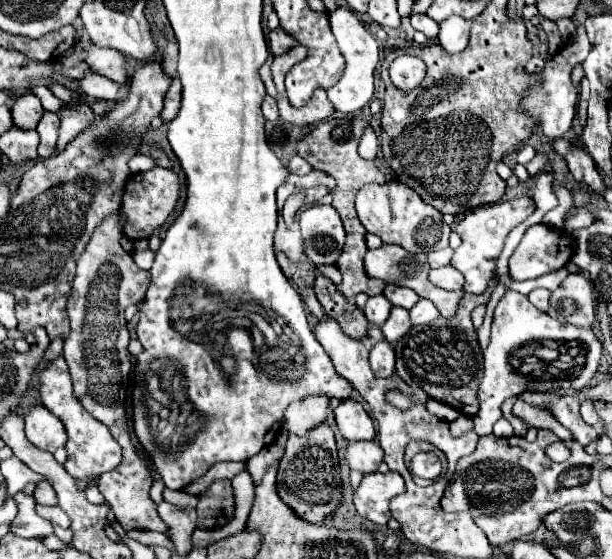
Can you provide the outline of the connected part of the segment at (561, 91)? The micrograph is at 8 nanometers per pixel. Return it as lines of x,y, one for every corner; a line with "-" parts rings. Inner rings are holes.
579,25
575,31
575,37
565,47
561,47
561,51
557,51
553,57
549,57
541,71
531,73
535,77
535,85
531,85
527,89
521,105
523,105
525,115
535,119
539,123
541,131
549,139
557,139
571,129
571,123
575,117
575,105
577,105
577,97
579,97
577,87
571,83
571,69
575,65
579,65
589,55
591,49
593,49
593,45
587,39
587,31
583,25

